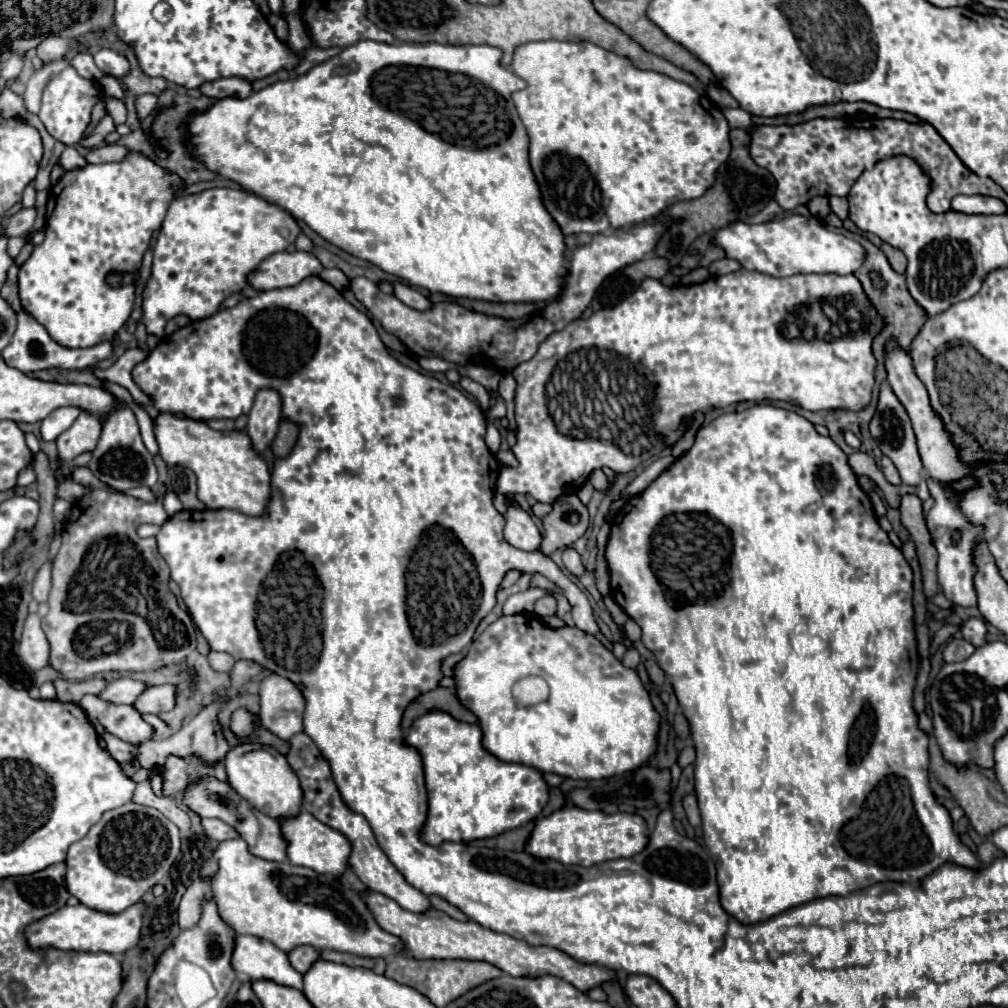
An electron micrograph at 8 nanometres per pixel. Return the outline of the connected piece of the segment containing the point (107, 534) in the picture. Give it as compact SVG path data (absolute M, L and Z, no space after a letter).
M87 467L77 469L71 479L89 485L91 493L73 503L71 517L65 521L61 535L63 543L53 563L49 613L41 619L41 627L51 645L49 665L67 681L81 681L105 671L153 671L185 659L197 647L195 625L189 613L177 605L175 595L167 587L169 567L159 555L155 539L139 539L135 535L135 529L141 523L163 525L169 519L161 501L145 503L135 497L115 495L107 489L107 485L101 485L101 481L97 481Z

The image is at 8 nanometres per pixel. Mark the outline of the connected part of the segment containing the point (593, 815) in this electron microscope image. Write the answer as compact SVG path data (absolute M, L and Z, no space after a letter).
M563 807L549 817L537 819L535 827L525 843L525 851L537 859L555 859L563 865L591 867L603 861L633 857L645 849L649 839L647 825L639 815L615 813L605 815L601 811L585 811L577 807Z

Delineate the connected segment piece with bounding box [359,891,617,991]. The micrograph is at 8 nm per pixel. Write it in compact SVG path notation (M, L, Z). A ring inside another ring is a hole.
M363 891L359 893L375 921L381 929L395 935L403 943L403 951L413 955L415 959L473 959L473 961L487 961L495 967L499 967L503 973L509 975L527 975L527 977L539 977L539 975L555 975L565 981L569 981L573 987L581 991L589 991L595 985L601 985L603 981L613 981L615 971L581 963L561 949L545 947L545 945L529 945L523 939L515 939L505 933L497 933L491 929L481 927L475 921L457 921L449 917L447 913L439 909L427 909L423 913L411 913L407 909L401 909L397 901L389 899L387 895L381 895L377 891ZM583 969L583 971L581 971Z

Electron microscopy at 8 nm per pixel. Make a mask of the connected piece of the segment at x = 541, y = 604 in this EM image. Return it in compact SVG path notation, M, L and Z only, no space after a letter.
M545 595L535 603L533 613L539 617L549 617L549 615L555 615L555 609L557 609L557 599L553 595Z

